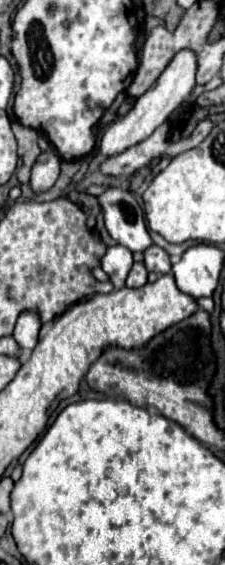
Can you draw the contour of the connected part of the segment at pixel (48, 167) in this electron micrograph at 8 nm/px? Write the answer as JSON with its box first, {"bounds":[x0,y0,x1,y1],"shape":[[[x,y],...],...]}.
{"bounds":[30,152,60,192],"shape":[[[42,152],[32,168],[30,186],[34,192],[50,190],[60,176],[60,158],[52,152]]]}

